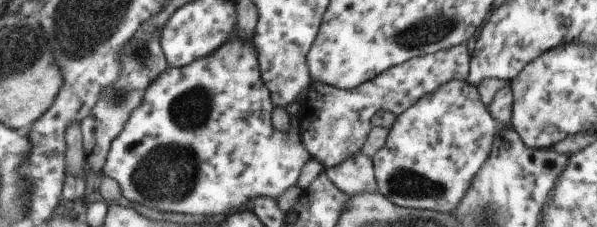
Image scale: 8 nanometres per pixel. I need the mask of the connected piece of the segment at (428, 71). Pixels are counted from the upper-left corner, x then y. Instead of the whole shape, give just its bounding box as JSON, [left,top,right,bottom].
[299,44,471,169]

